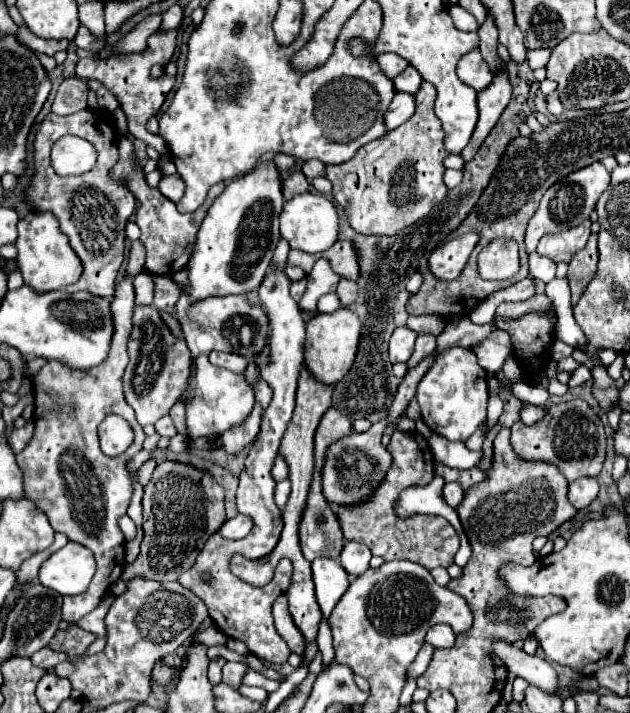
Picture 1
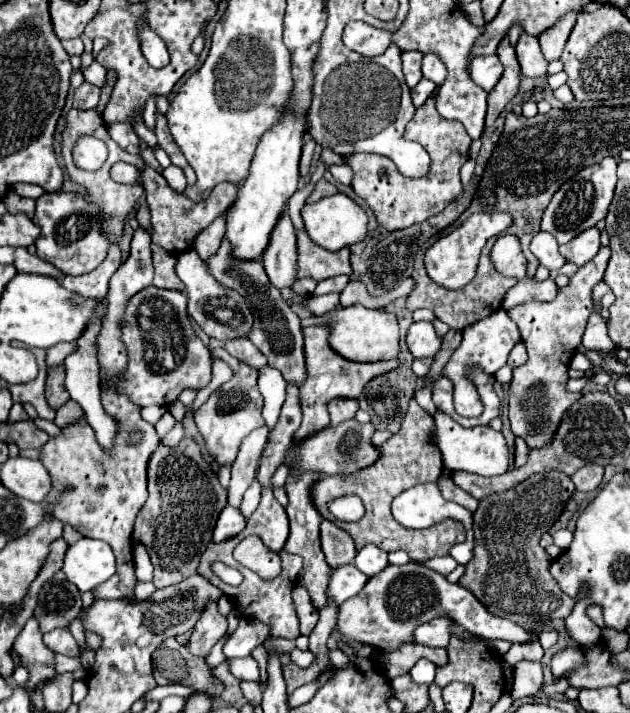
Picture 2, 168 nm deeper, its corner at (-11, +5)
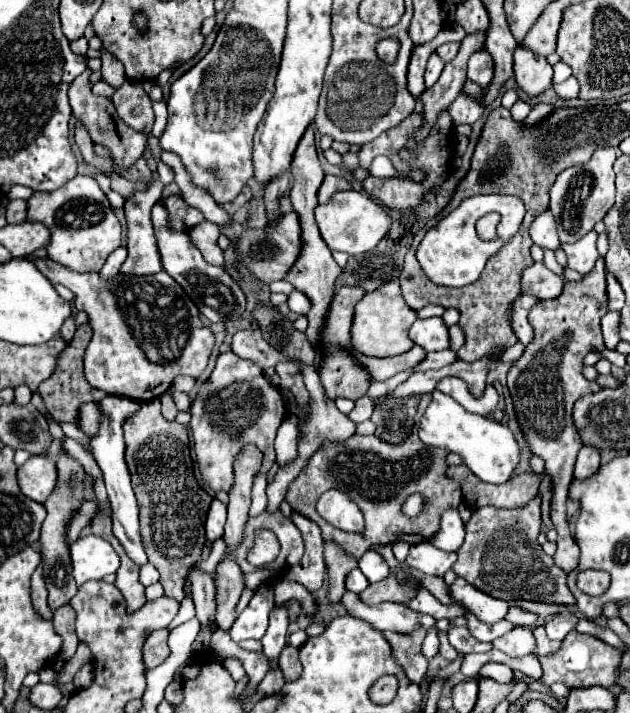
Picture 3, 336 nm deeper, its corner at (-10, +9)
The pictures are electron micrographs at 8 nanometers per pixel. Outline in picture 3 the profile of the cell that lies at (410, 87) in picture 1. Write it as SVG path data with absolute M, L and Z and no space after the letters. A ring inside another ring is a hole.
M448 42L448 44L442 44L438 48L438 54L442 56L444 62L450 62L458 54L458 48L460 48L460 42Z

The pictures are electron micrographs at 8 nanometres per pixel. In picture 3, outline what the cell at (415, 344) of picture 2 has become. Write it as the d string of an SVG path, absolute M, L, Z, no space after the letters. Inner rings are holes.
M426 318L426 320L416 320L410 328L410 338L422 346L426 352L436 352L436 350L446 350L450 348L450 334L448 326L442 318Z

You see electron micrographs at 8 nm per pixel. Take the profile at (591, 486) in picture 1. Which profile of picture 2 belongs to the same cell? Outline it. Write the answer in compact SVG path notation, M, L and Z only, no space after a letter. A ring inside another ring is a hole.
M587 464L583 466L579 472L575 472L575 476L571 476L575 488L579 492L593 492L601 486L603 480L603 466L599 464Z

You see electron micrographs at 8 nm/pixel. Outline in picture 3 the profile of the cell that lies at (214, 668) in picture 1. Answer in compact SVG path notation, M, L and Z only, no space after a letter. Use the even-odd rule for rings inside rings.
M260 586L258 592L252 596L250 604L246 606L246 610L234 622L234 626L230 630L232 640L234 642L248 640L248 638L260 640L266 634L268 614L270 614L272 606L274 606L274 590L272 590L272 586Z

